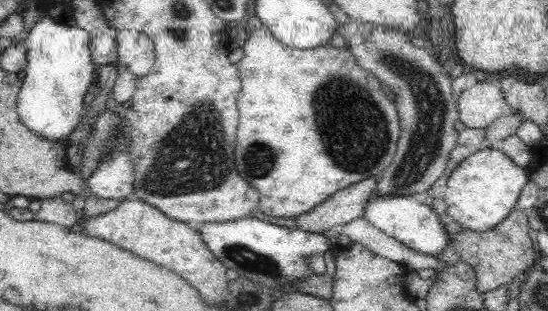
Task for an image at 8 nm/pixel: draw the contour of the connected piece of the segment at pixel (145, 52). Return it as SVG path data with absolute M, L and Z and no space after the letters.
M125 29L116 34L115 48L120 63L137 78L147 76L155 66L155 45L145 33Z

